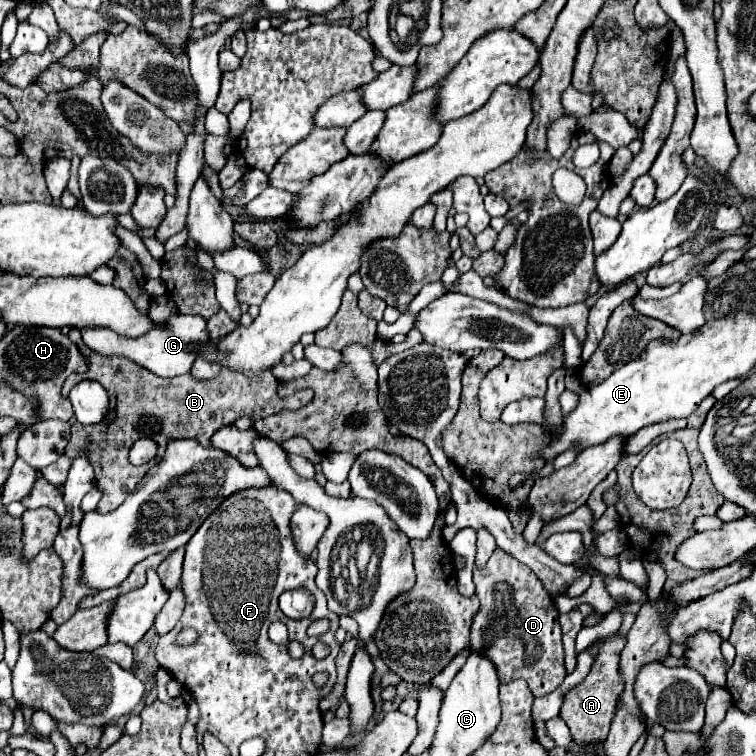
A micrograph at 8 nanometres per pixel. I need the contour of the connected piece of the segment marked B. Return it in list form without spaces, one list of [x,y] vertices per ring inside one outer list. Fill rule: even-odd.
[[[70,330],[68,336],[72,338],[72,342],[80,346],[80,352],[88,358],[90,370],[88,374],[68,376],[68,382],[64,382],[62,386],[64,398],[68,398],[68,392],[72,390],[72,386],[82,380],[100,382],[110,396],[108,416],[100,424],[94,424],[94,426],[74,424],[72,438],[66,450],[66,454],[72,458],[84,454],[90,466],[94,468],[96,488],[102,490],[98,512],[116,510],[124,502],[124,498],[134,490],[134,486],[144,476],[144,472],[152,468],[150,464],[132,466],[128,462],[128,450],[138,440],[138,436],[152,438],[158,444],[158,458],[162,458],[166,444],[172,438],[196,438],[202,446],[208,446],[216,430],[220,430],[226,424],[236,422],[242,416],[260,420],[280,410],[302,408],[314,398],[312,390],[300,390],[296,394],[280,398],[276,394],[278,380],[268,370],[262,370],[256,376],[244,376],[240,372],[232,372],[230,368],[222,368],[218,376],[214,376],[212,380],[198,380],[190,374],[182,374],[176,378],[160,378],[128,358],[102,356],[102,354],[96,354],[94,350],[88,350],[78,330]]]

